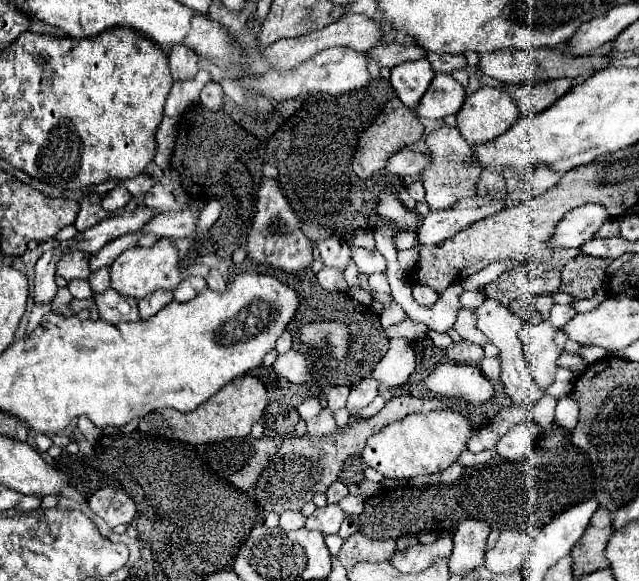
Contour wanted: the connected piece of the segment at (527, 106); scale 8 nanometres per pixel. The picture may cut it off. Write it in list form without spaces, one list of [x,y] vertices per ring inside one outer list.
[[[555,79],[555,81],[539,83],[539,85],[533,85],[533,87],[505,85],[505,91],[517,101],[521,115],[543,113],[559,97],[563,97],[569,89],[571,89],[571,79]]]

